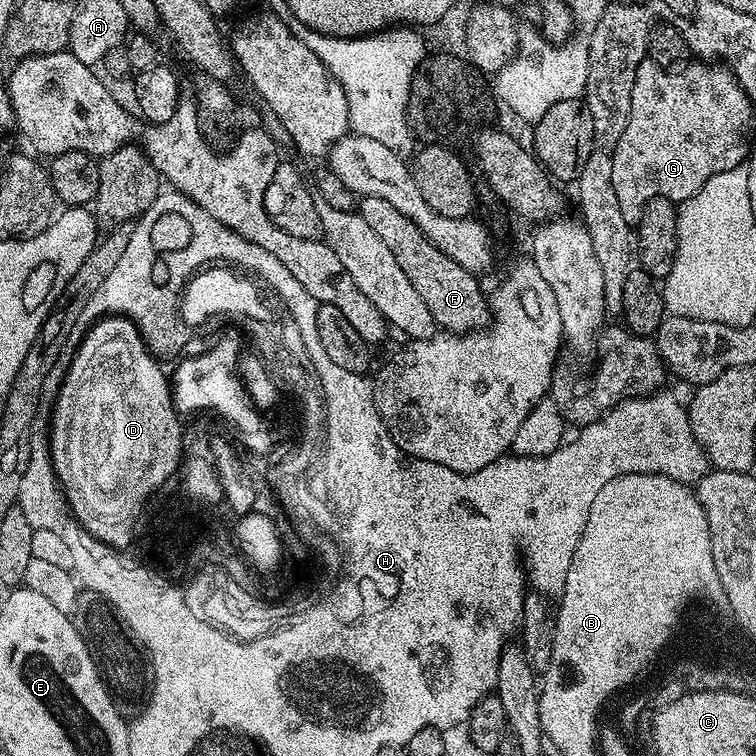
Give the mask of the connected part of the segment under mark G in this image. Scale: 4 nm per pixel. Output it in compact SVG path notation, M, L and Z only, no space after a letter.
M644 59L634 74L634 90L630 94L630 118L618 146L614 150L614 195L629 222L639 221L650 198L661 196L683 202L698 194L714 174L741 167L752 148L752 108L754 102L744 92L735 71L716 62L693 62L681 72L669 70Z

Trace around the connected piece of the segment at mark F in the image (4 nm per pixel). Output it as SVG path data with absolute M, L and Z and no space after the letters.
M369 196L359 197L358 211L366 223L374 229L374 234L382 238L382 242L394 254L398 266L402 266L406 278L410 278L410 286L418 290L422 302L430 306L430 314L434 314L437 325L443 331L463 334L484 330L490 324L490 300L480 289L477 273L468 272L454 258L442 254L422 230L418 230L411 220L406 218L399 210L394 210L386 198L370 198Z

